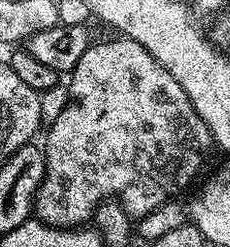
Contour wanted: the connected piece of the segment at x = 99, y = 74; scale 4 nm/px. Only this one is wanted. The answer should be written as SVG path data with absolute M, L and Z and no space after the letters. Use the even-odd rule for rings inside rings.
M116 36L113 39L113 42L93 41L86 48L86 52L82 52L82 60L78 60L78 64L70 71L72 84L70 83L69 104L61 112L61 115L54 120L52 126L47 127L46 134L48 134L48 139L42 142L44 159L46 160L46 172L36 193L34 214L39 221L48 226L83 227L87 223L84 221L87 218L89 221L95 215L100 203L109 200L120 202L124 211L132 215L133 219L145 218L147 214L154 212L154 208L173 201L177 197L176 193L179 192L180 186L191 184L192 177L204 166L204 157L207 156L208 149L213 149L212 133L206 128L202 116L198 116L198 112L194 112L194 104L186 96L186 92L182 92L182 84L178 84L178 80L174 80L174 76L158 60L154 60L154 56L150 56L150 52L146 52L146 48L142 48L134 40L123 36Z

